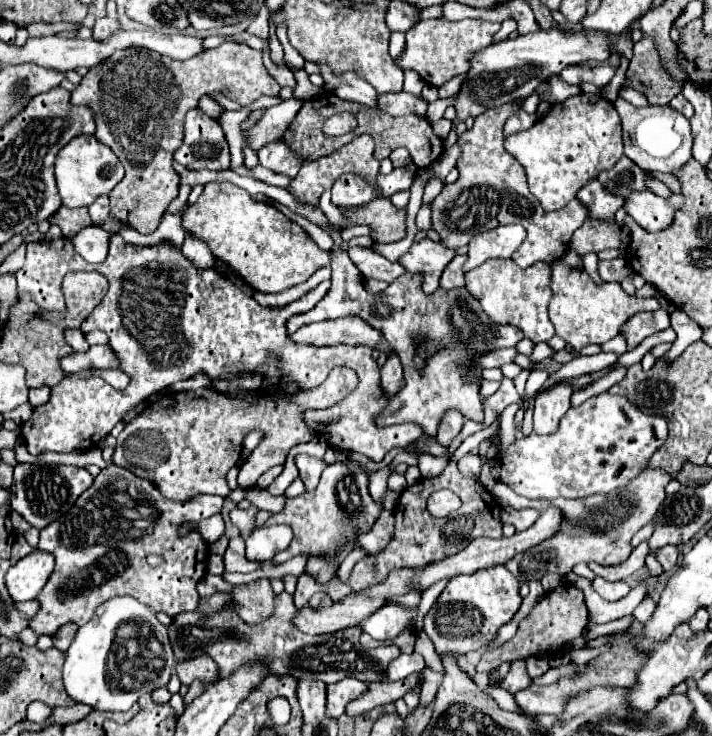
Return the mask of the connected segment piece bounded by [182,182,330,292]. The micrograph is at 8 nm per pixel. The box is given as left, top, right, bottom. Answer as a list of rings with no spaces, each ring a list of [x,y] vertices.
[[[230,182],[206,184],[202,196],[190,208],[186,208],[182,216],[182,228],[184,232],[204,240],[216,260],[228,264],[236,274],[240,274],[240,278],[246,284],[250,284],[258,292],[282,292],[286,288],[292,288],[294,284],[305,282],[306,278],[310,278],[310,274],[318,268],[330,263],[330,253],[319,248],[302,227],[288,220],[276,208],[268,208],[268,204],[252,202],[246,190],[240,190]]]

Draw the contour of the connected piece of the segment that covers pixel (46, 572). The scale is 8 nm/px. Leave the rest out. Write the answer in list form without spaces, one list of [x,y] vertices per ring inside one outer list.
[[[32,550],[26,558],[10,566],[6,574],[6,588],[12,602],[20,604],[34,600],[42,586],[46,584],[46,578],[52,574],[52,570],[54,570],[52,554],[40,550]]]

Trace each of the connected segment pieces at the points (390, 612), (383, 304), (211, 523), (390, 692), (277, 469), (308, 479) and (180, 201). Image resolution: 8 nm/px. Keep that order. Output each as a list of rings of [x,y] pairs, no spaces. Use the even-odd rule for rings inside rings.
[[[382,606],[372,616],[364,618],[358,628],[370,634],[374,640],[390,640],[396,638],[412,620],[414,612],[402,610],[398,606]]]
[[[330,232],[330,236],[334,240],[332,288],[326,294],[326,298],[322,298],[316,304],[316,308],[290,318],[288,332],[294,334],[298,328],[302,328],[306,324],[320,322],[320,320],[334,320],[352,314],[352,316],[362,318],[368,326],[378,330],[392,344],[396,354],[400,354],[406,386],[396,396],[392,396],[388,406],[384,408],[384,412],[378,418],[374,418],[374,422],[378,426],[414,422],[426,434],[434,436],[436,428],[440,424],[440,418],[450,408],[458,408],[464,418],[482,422],[484,406],[482,406],[482,398],[478,392],[480,376],[476,374],[478,370],[474,366],[470,366],[470,358],[474,358],[474,354],[484,354],[486,350],[516,346],[522,340],[520,330],[516,326],[490,326],[490,322],[486,322],[486,318],[482,318],[482,310],[478,310],[478,302],[474,302],[474,298],[470,298],[470,294],[466,294],[466,288],[448,290],[448,292],[438,288],[436,294],[426,296],[422,292],[420,276],[412,274],[412,272],[402,274],[384,292],[368,294],[364,290],[358,270],[354,268],[352,260],[348,258],[348,254],[336,252],[336,248],[342,244],[340,232]],[[414,334],[426,336],[430,340],[440,340],[444,344],[444,350],[440,350],[426,362],[424,374],[420,374],[412,362],[412,358],[416,356],[414,342],[412,342]]]
[[[214,514],[206,520],[200,520],[200,522],[184,522],[180,528],[178,528],[178,534],[184,536],[188,532],[198,532],[208,544],[216,542],[220,536],[224,536],[224,520],[222,520],[222,514]]]
[[[412,674],[412,676],[408,676],[404,680],[398,680],[398,682],[388,682],[388,680],[370,682],[368,690],[362,696],[348,702],[346,714],[348,716],[360,716],[362,712],[368,712],[376,706],[394,702],[394,700],[402,698],[402,694],[406,694],[406,690],[410,690],[410,686],[414,686],[414,682],[420,684],[420,674]]]
[[[275,466],[265,472],[257,481],[256,487],[259,489],[267,489],[274,479],[283,471],[284,466]]]
[[[296,454],[294,464],[300,472],[300,478],[302,478],[306,490],[314,490],[314,486],[318,484],[318,478],[320,478],[326,464],[320,458],[314,458],[308,454]]]
[[[180,185],[177,197],[174,199],[173,203],[169,204],[168,212],[176,212],[178,208],[182,208],[188,202],[188,197],[192,191],[192,188],[188,185]]]

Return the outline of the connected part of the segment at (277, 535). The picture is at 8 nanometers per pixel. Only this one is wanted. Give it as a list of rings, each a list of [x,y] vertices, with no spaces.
[[[262,526],[246,538],[246,558],[250,562],[272,560],[278,552],[286,550],[292,540],[290,526]]]

